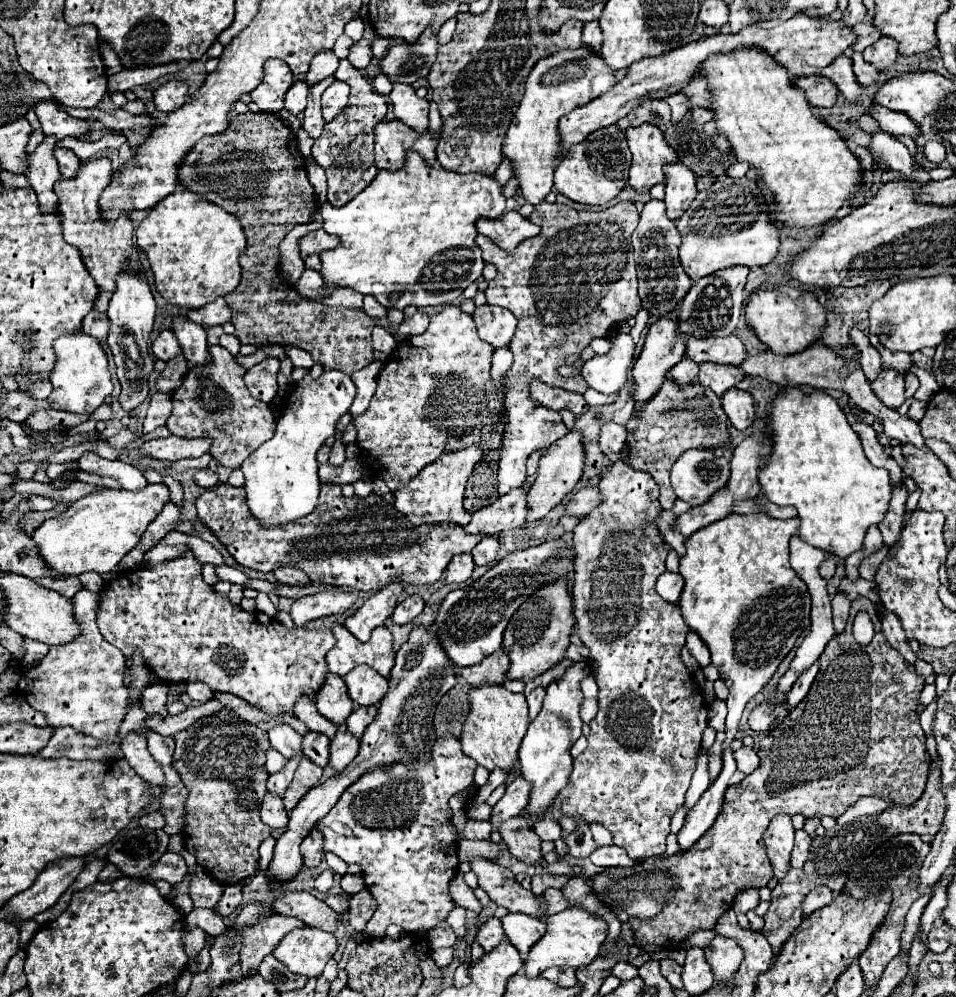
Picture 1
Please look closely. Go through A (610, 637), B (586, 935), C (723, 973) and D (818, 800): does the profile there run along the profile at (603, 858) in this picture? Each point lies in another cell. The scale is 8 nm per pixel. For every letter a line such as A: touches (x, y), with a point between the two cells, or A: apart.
A: touches (625, 851)
B: apart
C: apart
D: touches (620, 866)

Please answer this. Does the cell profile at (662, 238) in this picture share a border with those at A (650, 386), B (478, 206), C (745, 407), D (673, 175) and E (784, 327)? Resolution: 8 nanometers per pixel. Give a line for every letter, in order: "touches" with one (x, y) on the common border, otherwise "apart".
A: touches (662, 315)
B: apart
C: apart
D: touches (666, 211)
E: apart

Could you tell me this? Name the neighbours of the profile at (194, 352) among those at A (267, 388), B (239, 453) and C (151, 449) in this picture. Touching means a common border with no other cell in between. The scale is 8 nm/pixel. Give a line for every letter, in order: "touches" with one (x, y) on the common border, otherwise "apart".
A: apart
B: touches (205, 362)
C: apart

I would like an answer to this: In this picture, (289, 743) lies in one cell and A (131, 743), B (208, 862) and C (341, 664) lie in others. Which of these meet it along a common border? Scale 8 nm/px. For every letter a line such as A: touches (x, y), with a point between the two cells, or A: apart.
A: apart
B: touches (268, 738)
C: apart

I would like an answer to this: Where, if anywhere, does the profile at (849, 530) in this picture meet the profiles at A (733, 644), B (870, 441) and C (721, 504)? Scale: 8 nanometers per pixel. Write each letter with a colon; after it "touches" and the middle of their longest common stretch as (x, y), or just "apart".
A: touches (799, 524)
B: touches (863, 448)
C: touches (763, 461)

